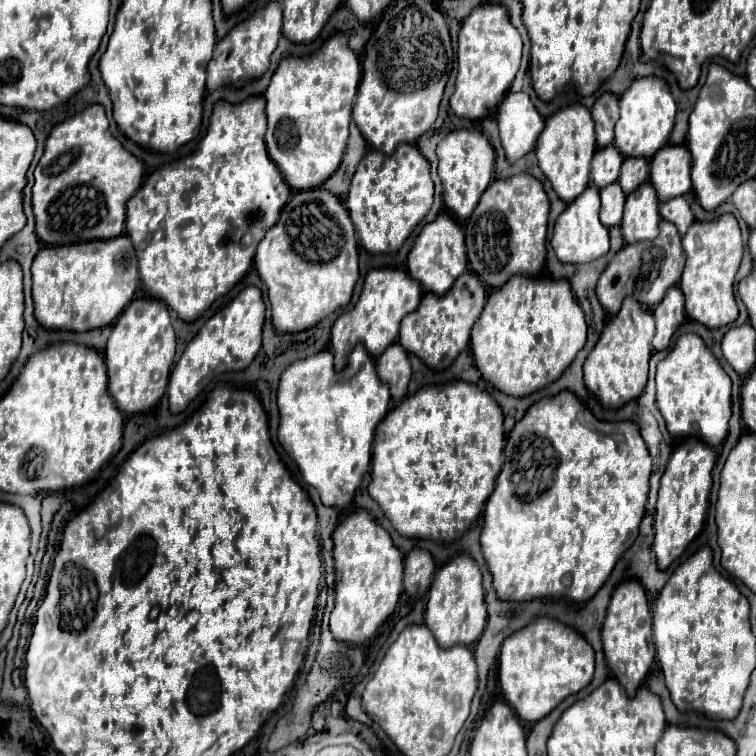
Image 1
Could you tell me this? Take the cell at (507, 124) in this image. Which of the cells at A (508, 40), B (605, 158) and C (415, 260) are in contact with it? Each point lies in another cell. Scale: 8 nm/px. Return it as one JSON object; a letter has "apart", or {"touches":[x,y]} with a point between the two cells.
{"A":{"touches":[502,101]},"B":"apart","C":"apart"}

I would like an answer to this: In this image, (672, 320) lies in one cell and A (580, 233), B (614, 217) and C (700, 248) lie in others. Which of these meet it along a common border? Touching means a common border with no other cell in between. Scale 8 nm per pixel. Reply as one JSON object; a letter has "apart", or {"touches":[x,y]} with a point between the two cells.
{"A":"apart","B":"apart","C":{"touches":[684,300]}}

